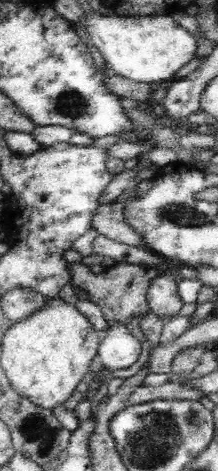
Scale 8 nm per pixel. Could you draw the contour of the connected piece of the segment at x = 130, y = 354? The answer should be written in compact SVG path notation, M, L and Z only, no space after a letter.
M114 323L101 339L97 354L104 367L128 369L140 357L142 345L126 328L126 323Z

